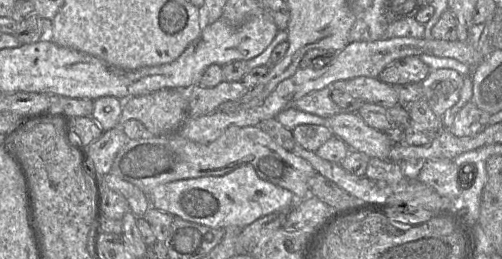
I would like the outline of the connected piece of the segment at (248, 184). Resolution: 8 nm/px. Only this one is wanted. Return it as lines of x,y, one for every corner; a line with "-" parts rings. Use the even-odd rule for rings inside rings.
250,164
241,165
223,176
204,176
161,184
147,195
151,207
212,228
245,227
277,210
291,209
305,199
297,198
288,189
264,181

